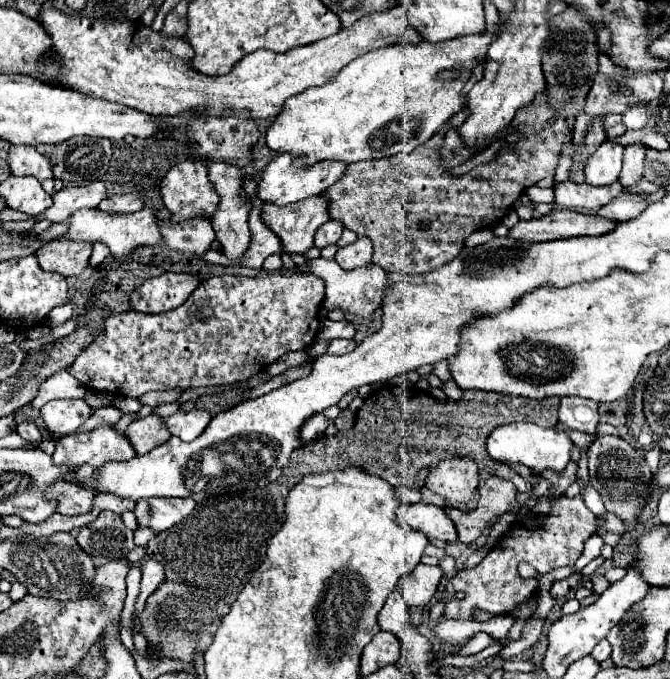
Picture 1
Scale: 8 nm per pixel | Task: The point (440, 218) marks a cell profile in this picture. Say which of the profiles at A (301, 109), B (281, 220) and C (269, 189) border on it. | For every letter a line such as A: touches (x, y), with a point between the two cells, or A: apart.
A: touches (398, 153)
B: touches (326, 205)
C: touches (334, 181)

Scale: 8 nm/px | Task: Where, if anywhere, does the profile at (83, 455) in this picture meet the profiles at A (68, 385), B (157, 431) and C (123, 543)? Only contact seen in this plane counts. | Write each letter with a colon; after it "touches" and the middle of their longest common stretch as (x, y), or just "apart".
A: apart
B: touches (130, 444)
C: apart

